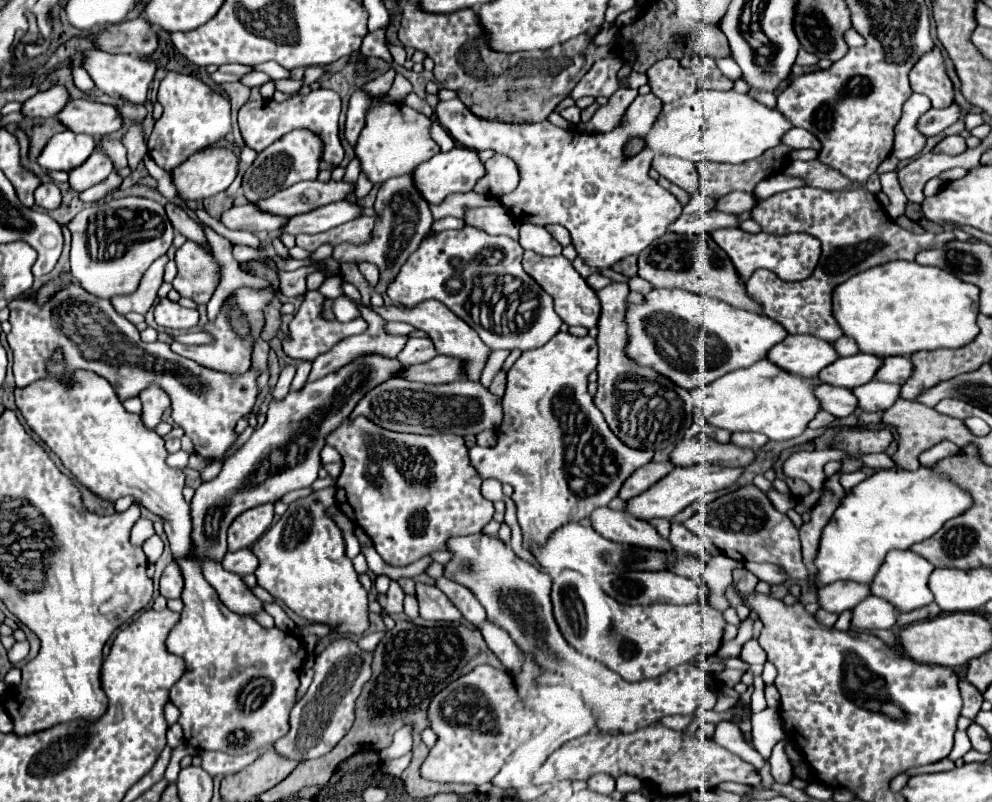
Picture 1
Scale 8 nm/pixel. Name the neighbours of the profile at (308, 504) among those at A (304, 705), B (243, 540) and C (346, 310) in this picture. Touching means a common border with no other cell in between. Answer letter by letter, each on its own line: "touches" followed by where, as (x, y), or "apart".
A: touches (345, 635)
B: touches (262, 535)
C: apart

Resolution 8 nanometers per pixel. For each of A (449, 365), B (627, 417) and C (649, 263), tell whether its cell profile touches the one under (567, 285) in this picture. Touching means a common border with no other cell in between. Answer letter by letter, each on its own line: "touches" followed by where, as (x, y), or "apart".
A: apart
B: touches (600, 308)
C: apart

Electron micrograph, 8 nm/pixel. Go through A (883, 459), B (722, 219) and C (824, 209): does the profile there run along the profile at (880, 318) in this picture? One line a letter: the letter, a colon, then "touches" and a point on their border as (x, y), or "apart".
A: apart
B: apart
C: touches (851, 277)

